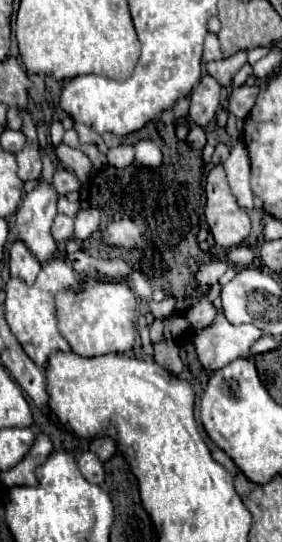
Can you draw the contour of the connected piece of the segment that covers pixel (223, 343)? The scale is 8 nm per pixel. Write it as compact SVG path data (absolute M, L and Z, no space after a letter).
M222 313L206 329L194 331L192 343L204 369L218 371L238 357L250 357L250 347L262 331L254 325L232 325Z

